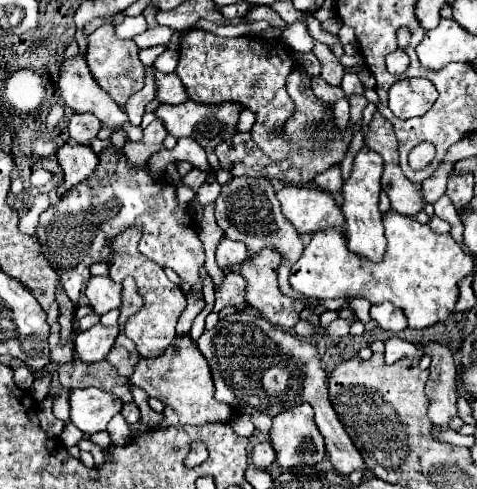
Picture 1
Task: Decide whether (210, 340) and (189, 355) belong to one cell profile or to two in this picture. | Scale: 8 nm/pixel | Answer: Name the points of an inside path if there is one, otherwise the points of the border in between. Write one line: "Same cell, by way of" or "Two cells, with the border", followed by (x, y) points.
Two cells, with the border (197, 342), (198, 348), (205, 356), (211, 368), (215, 386), (214, 396), (217, 398), (217, 401), (231, 405), (239, 415)

